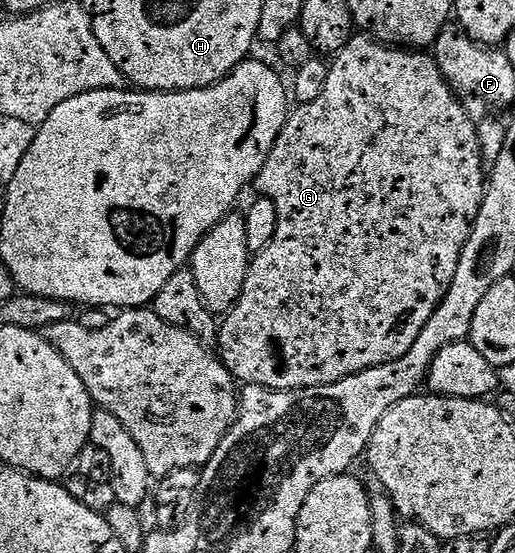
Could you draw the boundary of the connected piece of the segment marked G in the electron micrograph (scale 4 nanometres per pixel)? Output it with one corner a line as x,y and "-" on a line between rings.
376,39
364,40
350,41
348,47
332,58
326,85
314,102
298,104
290,112
256,182
256,192
275,203
275,235
269,246
250,260
247,279
237,304
224,314
219,325
219,360
238,382
245,385
262,385
265,389
323,387
407,355
407,351
411,351
411,343
419,339
419,331
427,327
438,303
445,298
451,279
455,279
455,267
459,267
471,223
479,215
479,207
485,198
487,167
479,155
474,118
457,102
457,96
443,79
436,61
425,51
394,47

